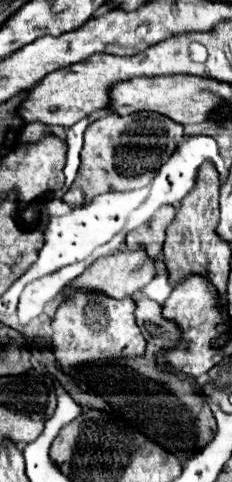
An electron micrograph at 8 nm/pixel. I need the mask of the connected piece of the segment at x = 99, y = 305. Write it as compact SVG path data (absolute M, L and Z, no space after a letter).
M74 293L72 297L68 297L68 301L62 301L62 305L58 307L54 321L52 321L52 347L54 347L54 355L58 359L58 363L68 369L86 361L94 361L100 357L124 357L124 355L142 355L146 349L146 341L140 333L140 327L136 325L136 301L132 297L126 299L112 299L112 297L104 297L104 293Z

